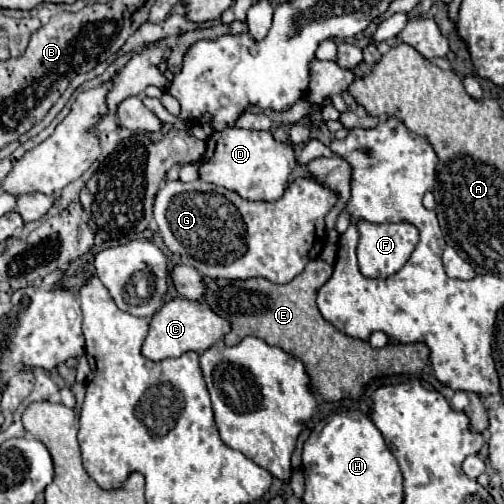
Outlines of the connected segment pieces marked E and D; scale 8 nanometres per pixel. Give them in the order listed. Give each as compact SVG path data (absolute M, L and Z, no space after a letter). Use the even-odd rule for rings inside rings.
M326 244L320 258L312 260L308 268L296 280L290 280L288 284L272 284L270 280L264 278L248 278L248 280L212 280L212 278L202 278L204 280L204 302L222 318L230 322L230 332L224 336L224 344L234 346L238 344L244 336L256 336L262 338L264 342L282 348L284 352L296 356L300 362L304 362L306 372L310 376L310 386L316 394L320 394L324 400L342 400L342 398L358 398L358 392L364 390L364 386L374 378L374 376L390 376L390 374L414 374L420 376L424 366L428 366L428 346L422 342L410 342L410 344L394 344L388 342L384 348L372 348L370 342L366 340L356 340L352 336L344 336L344 332L332 328L328 324L318 308L316 308L316 292L320 286L326 284L326 280L332 276L332 266L336 260L336 244Z
M224 128L222 132L214 132L206 140L206 152L196 166L204 182L236 190L248 200L272 202L284 194L288 176L294 170L296 162L292 146L274 140L270 132Z

